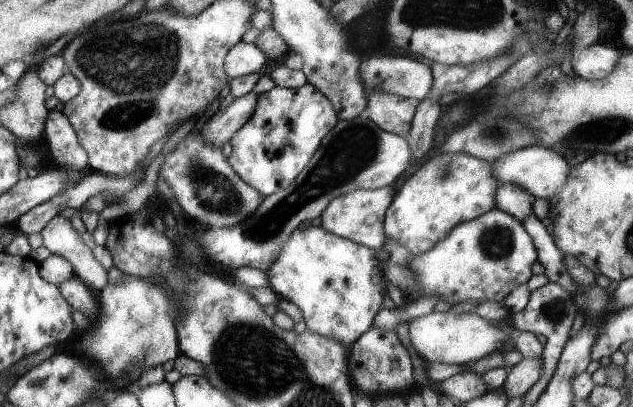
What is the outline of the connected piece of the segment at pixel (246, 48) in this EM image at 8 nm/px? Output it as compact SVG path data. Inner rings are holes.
M239 42L227 53L225 66L230 78L258 73L268 57L256 43Z

